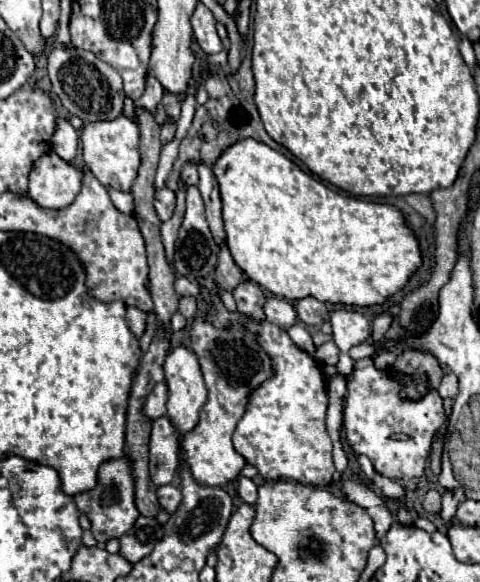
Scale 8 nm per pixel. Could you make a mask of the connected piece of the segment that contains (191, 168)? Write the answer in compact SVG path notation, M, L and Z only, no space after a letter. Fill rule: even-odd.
M188 163L182 170L181 179L187 186L197 185L199 182L199 175L197 171L197 166L193 163Z

